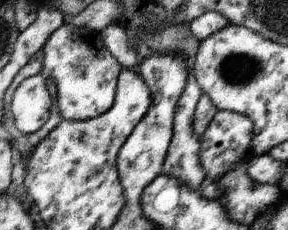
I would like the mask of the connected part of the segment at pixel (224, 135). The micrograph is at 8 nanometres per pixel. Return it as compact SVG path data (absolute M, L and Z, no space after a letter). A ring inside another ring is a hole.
M218 109L213 122L209 124L209 127L200 136L202 142L202 165L205 167L207 178L201 186L206 186L206 182L219 182L221 176L227 173L236 163L246 163L256 156L254 149L252 148L252 135L253 135L254 123L246 116L234 111L223 111Z

